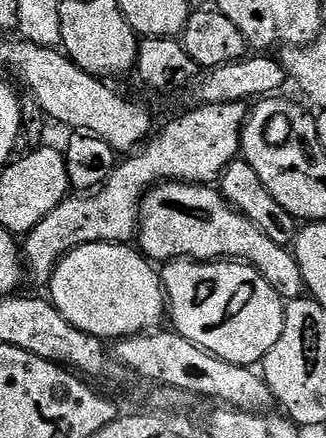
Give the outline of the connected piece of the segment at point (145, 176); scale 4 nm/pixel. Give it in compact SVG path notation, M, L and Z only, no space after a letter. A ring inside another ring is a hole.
M229 101L224 104L200 103L200 108L171 120L167 128L154 133L138 149L137 154L126 157L124 162L116 163L107 181L94 194L75 194L60 202L47 217L42 218L37 226L28 232L21 244L21 255L25 265L25 276L35 284L50 285L51 275L67 253L86 244L126 244L130 245L136 239L140 229L140 203L146 193L156 185L164 182L178 182L181 184L214 185L240 155L243 146L243 124L249 115L246 103Z

